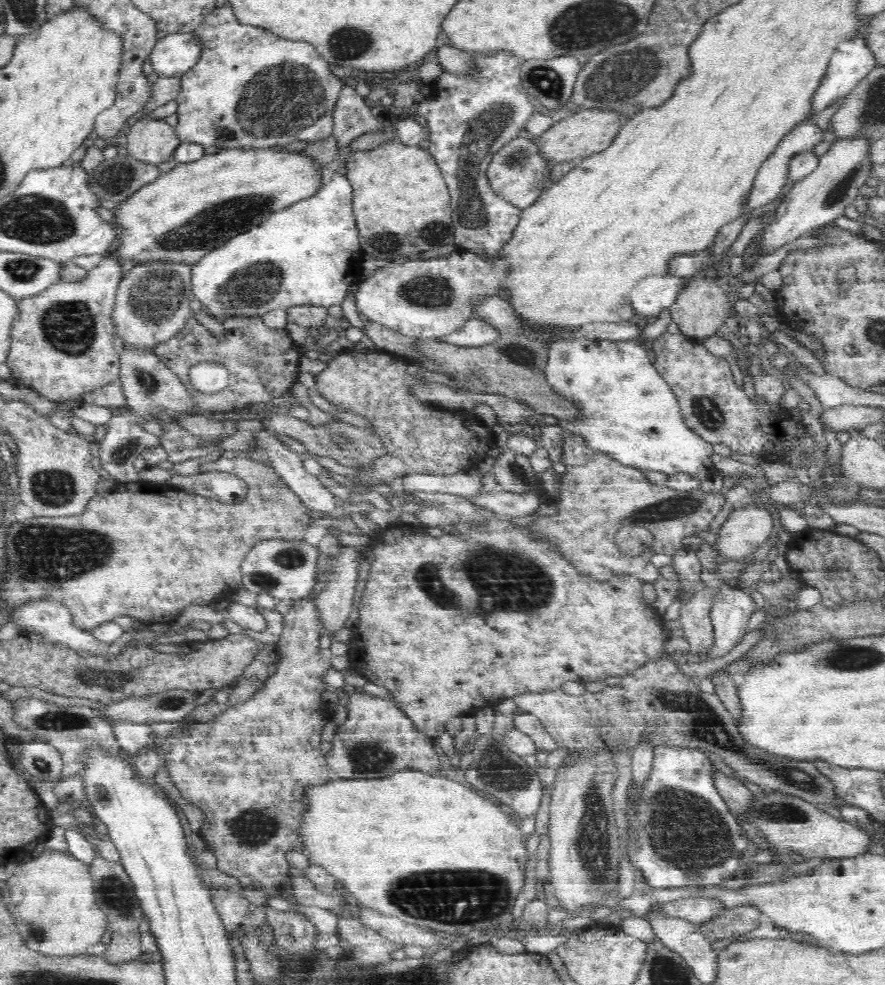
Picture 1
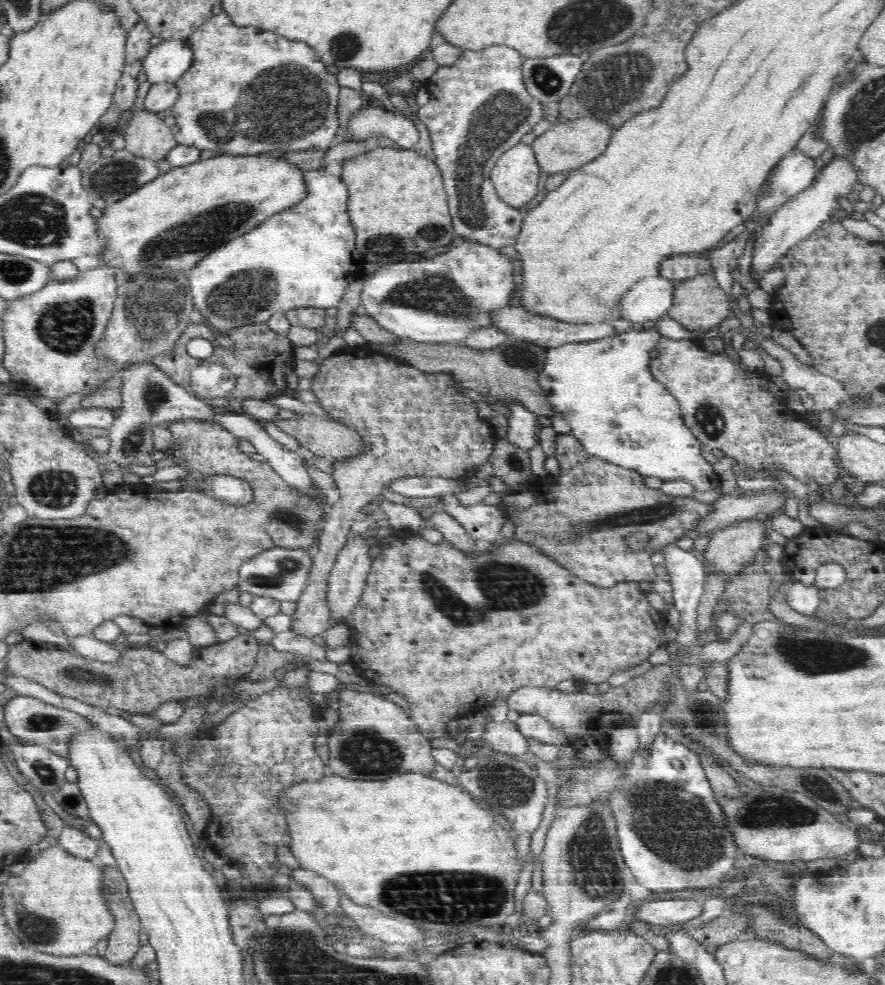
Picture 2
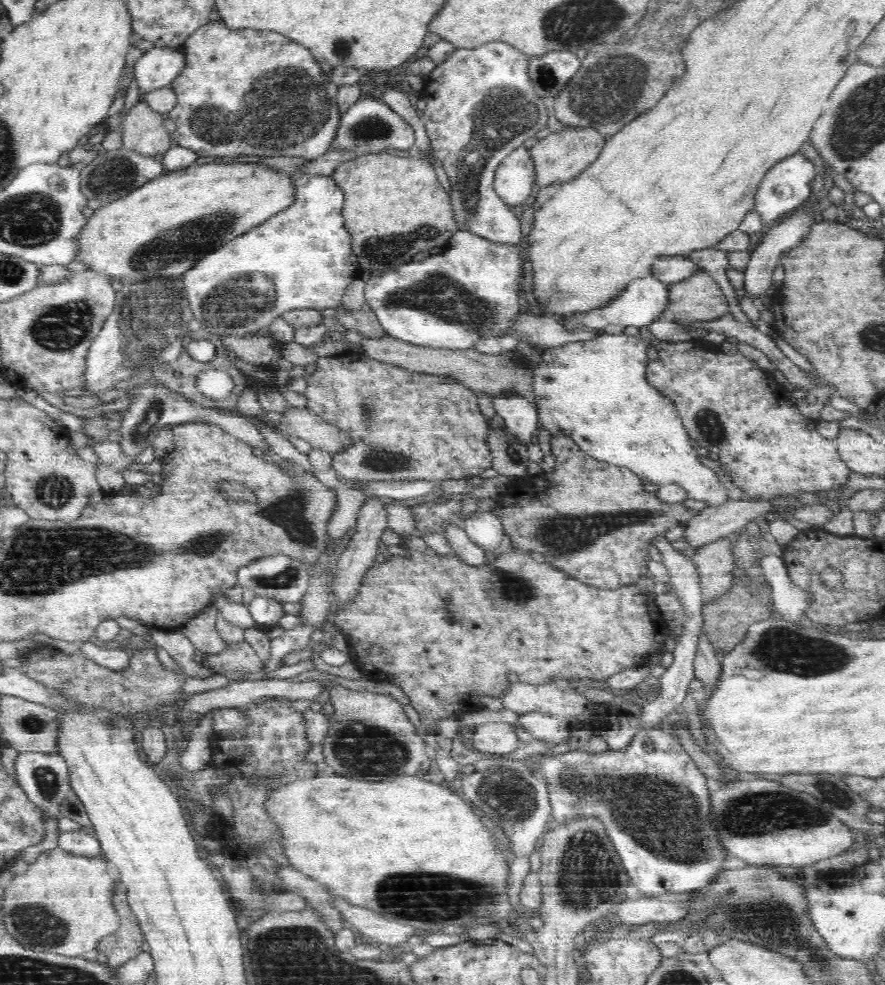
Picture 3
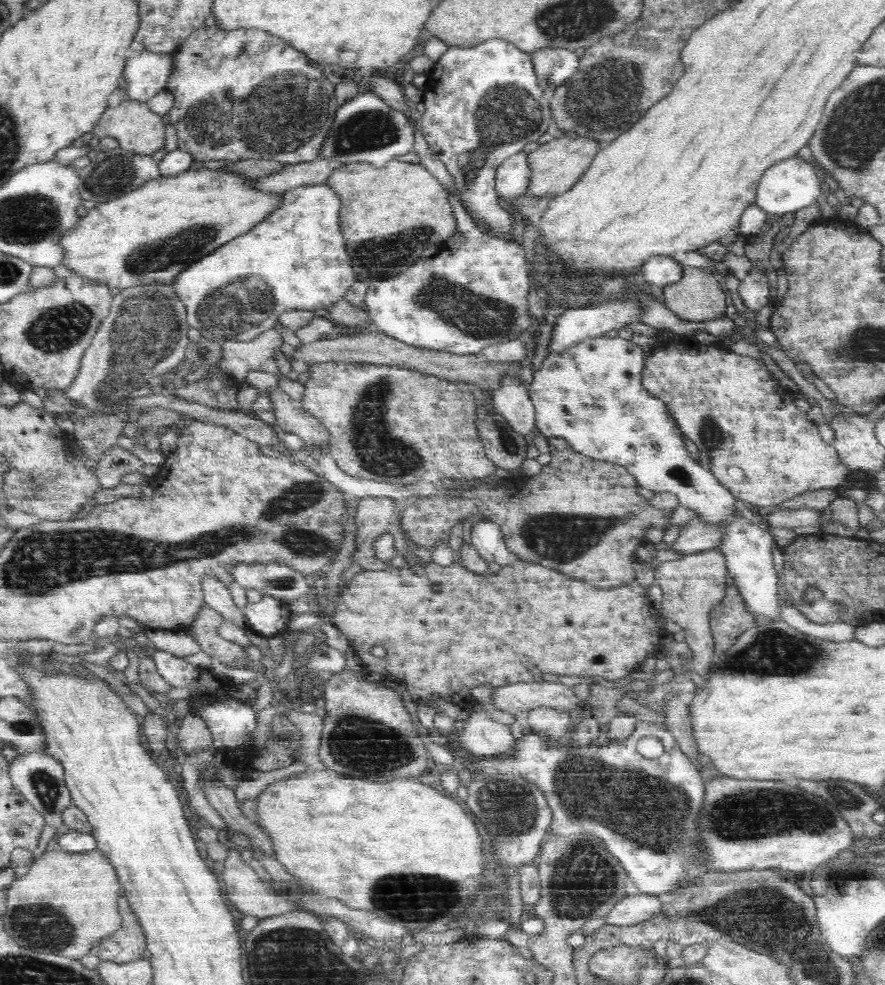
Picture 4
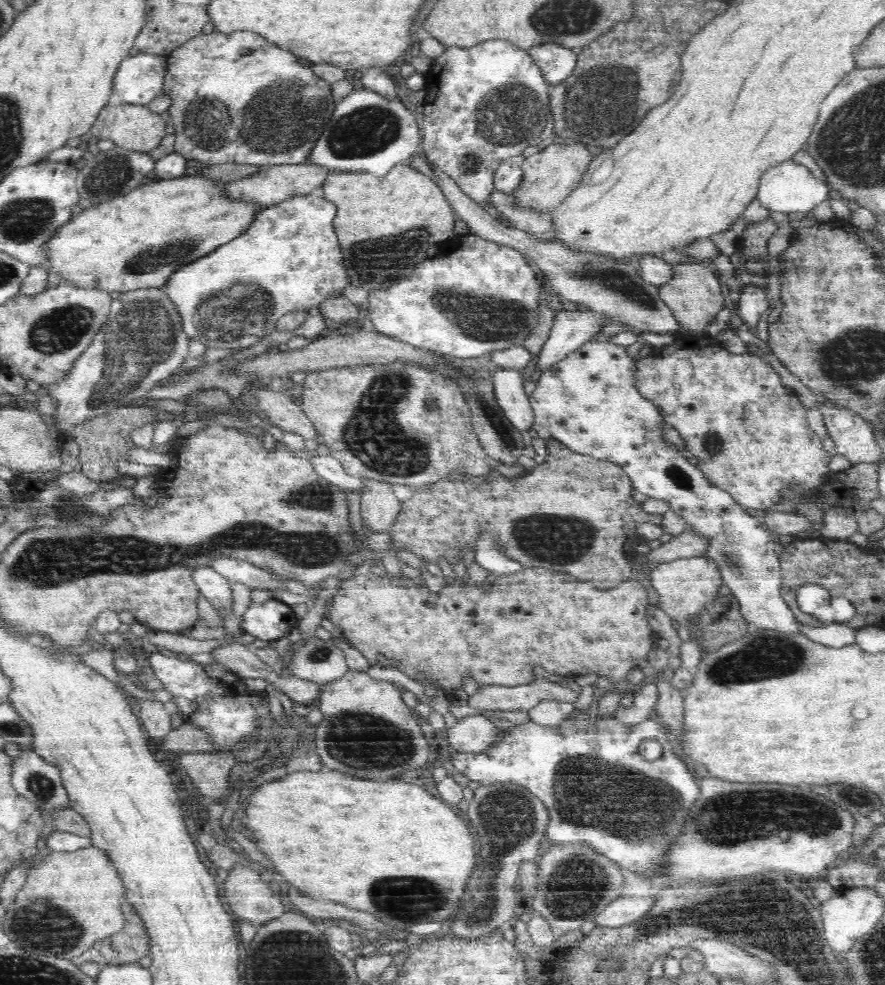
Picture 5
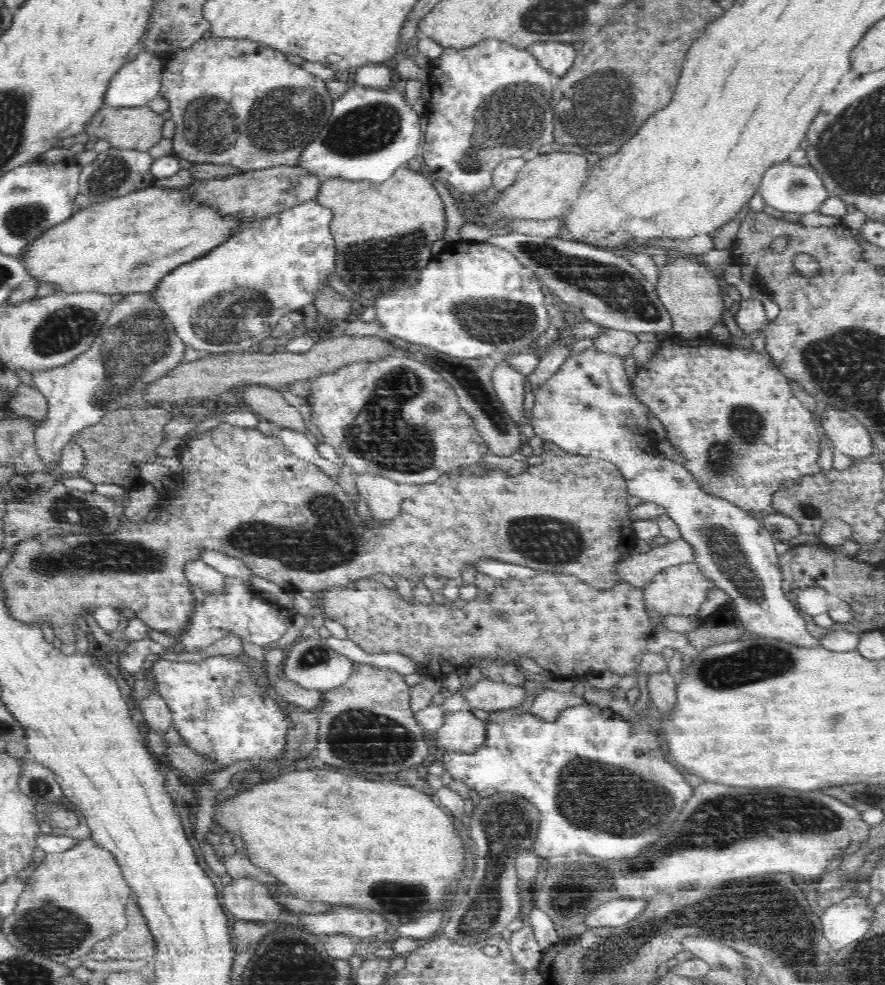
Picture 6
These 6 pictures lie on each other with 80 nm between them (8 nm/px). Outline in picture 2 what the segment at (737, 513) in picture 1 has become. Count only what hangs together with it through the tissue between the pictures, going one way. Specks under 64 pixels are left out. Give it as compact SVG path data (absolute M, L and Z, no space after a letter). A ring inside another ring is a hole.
M755 517L750 521L745 521L744 523L715 532L712 535L712 540L708 542L705 552L699 554L705 573L723 572L727 576L728 582L736 578L748 561L754 558L758 551L762 550L766 538L765 526L766 522L759 522Z

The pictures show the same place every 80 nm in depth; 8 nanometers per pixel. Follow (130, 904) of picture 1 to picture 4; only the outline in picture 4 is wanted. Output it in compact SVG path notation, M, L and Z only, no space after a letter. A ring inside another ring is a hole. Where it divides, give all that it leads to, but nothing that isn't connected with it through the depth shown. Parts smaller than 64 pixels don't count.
M124 894L118 898L118 908L122 926L110 936L101 938L89 954L114 964L127 964L142 959L147 944L139 920Z

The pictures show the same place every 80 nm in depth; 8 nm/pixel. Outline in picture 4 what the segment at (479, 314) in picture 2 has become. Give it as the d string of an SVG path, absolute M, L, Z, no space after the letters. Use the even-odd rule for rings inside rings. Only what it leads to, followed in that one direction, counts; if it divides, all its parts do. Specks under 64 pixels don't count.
M447 192L448 201L452 206L452 212L456 217L456 234L451 236L445 243L442 244L440 251L434 256L426 260L417 260L408 268L408 270L401 271L400 274L394 274L392 278L380 278L378 281L372 280L366 284L365 304L367 306L367 313L370 315L373 326L377 332L383 332L389 337L396 340L404 341L406 344L422 347L426 349L440 349L452 354L459 354L466 356L466 354L481 354L486 346L492 344L502 344L506 340L522 339L524 331L529 330L532 326L532 318L530 317L530 308L528 307L528 292L530 292L530 276L528 275L528 265L526 265L526 257L524 257L524 249L517 241L504 240L498 237L488 236L482 232L470 214L466 212L463 204L460 202L457 194Z

